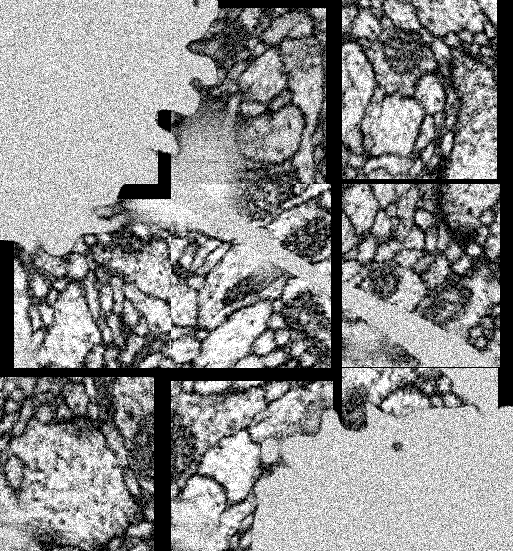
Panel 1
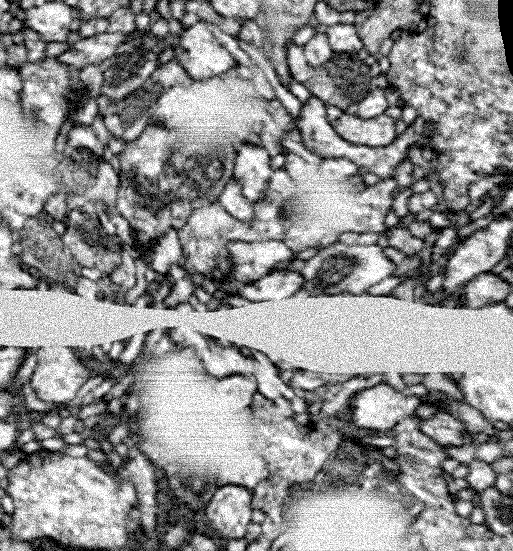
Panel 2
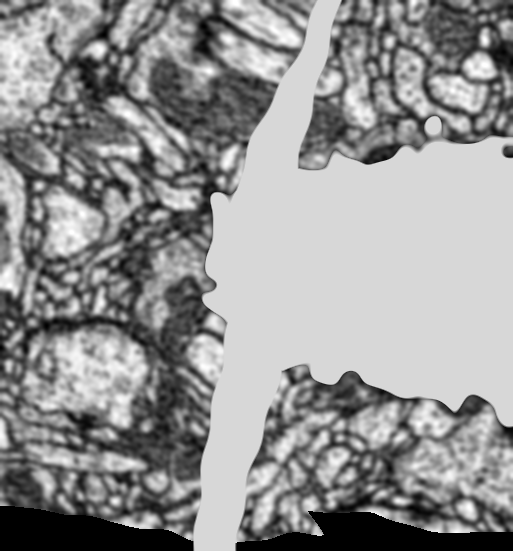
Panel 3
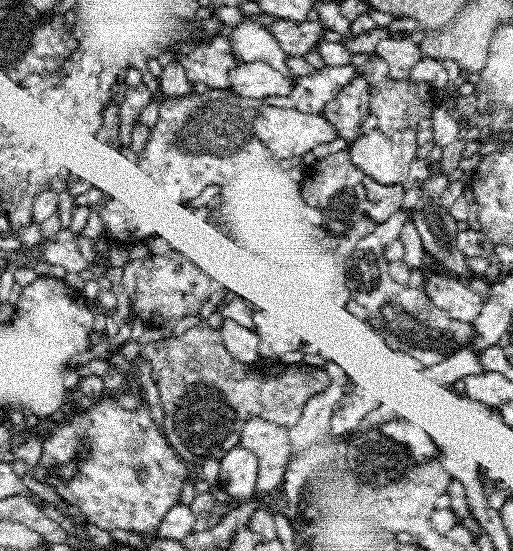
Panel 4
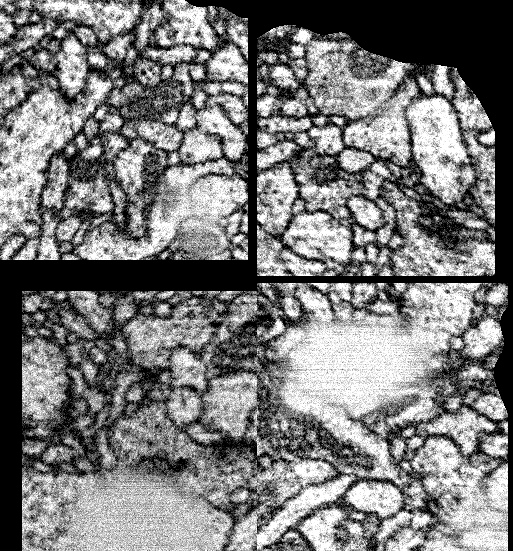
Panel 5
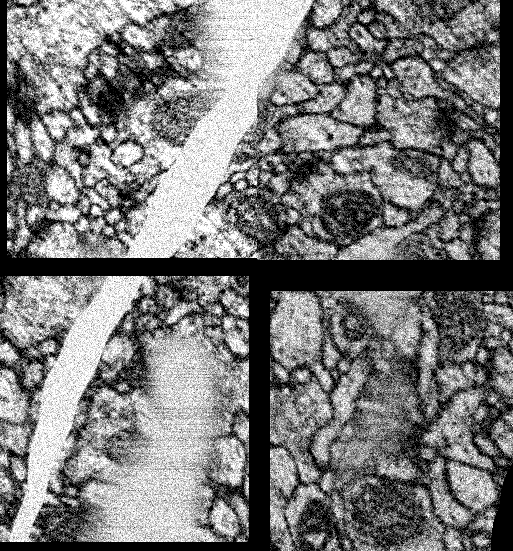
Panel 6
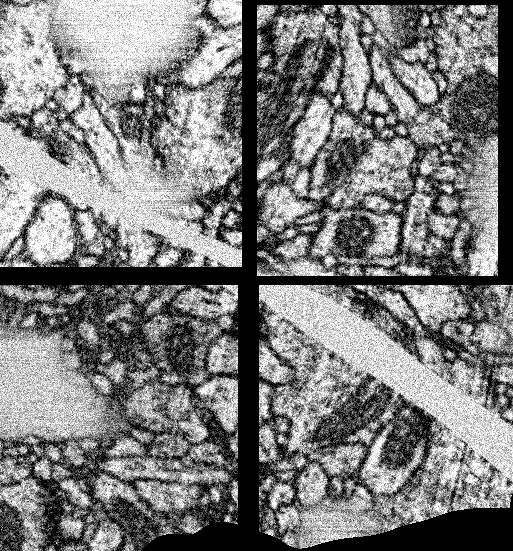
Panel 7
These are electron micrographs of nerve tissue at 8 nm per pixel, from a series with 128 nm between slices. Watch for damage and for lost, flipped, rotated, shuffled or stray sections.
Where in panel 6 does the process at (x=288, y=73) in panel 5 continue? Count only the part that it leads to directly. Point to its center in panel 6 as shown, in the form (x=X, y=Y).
(x=394, y=31)

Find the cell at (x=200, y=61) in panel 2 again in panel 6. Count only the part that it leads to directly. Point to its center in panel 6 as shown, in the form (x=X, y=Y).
(x=293, y=88)

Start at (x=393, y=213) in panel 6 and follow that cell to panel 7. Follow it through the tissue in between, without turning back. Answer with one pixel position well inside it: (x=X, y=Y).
(x=312, y=46)

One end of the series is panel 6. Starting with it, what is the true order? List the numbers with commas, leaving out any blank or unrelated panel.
6, 4, 5, 1, 3, 2, 7

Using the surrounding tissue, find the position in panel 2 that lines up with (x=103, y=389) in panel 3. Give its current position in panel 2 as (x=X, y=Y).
(x=100, y=521)

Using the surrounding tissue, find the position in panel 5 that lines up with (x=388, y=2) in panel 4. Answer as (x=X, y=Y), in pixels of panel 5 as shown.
(x=323, y=89)

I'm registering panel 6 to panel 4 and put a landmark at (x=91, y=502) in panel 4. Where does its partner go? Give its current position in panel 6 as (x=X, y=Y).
(x=65, y=469)

